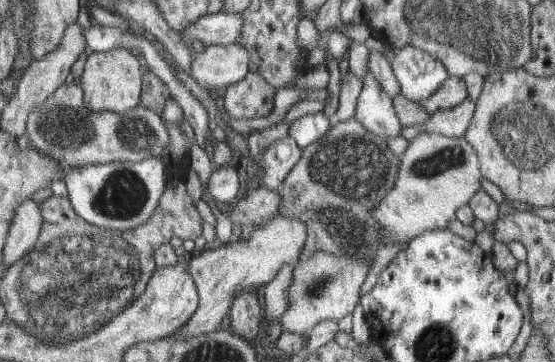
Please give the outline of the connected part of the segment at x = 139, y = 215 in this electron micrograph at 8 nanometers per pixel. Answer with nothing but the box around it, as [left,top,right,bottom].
[61,157,167,232]

